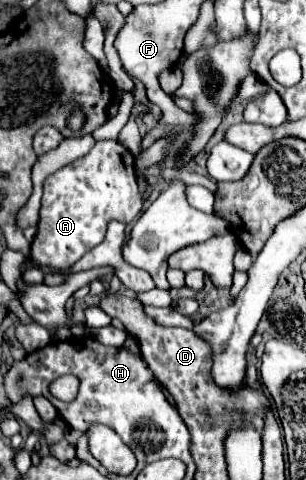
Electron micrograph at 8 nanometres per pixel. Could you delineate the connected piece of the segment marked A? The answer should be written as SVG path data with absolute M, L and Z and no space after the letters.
M118 140L96 142L96 146L86 156L66 164L64 168L56 170L52 176L44 180L44 196L42 196L38 232L30 246L30 254L24 260L28 262L30 268L48 266L56 270L66 270L104 240L106 226L110 220L120 220L120 222L130 224L138 218L140 212L142 212L142 198L140 198L140 190L136 182L134 156Z

